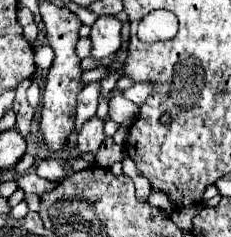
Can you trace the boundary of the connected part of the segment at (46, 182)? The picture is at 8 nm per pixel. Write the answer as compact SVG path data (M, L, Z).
M30 169L28 173L20 175L18 177L18 187L25 193L33 193L38 195L44 195L46 191L52 191L58 186L58 181L50 181L50 179L42 179L34 173L34 169Z

